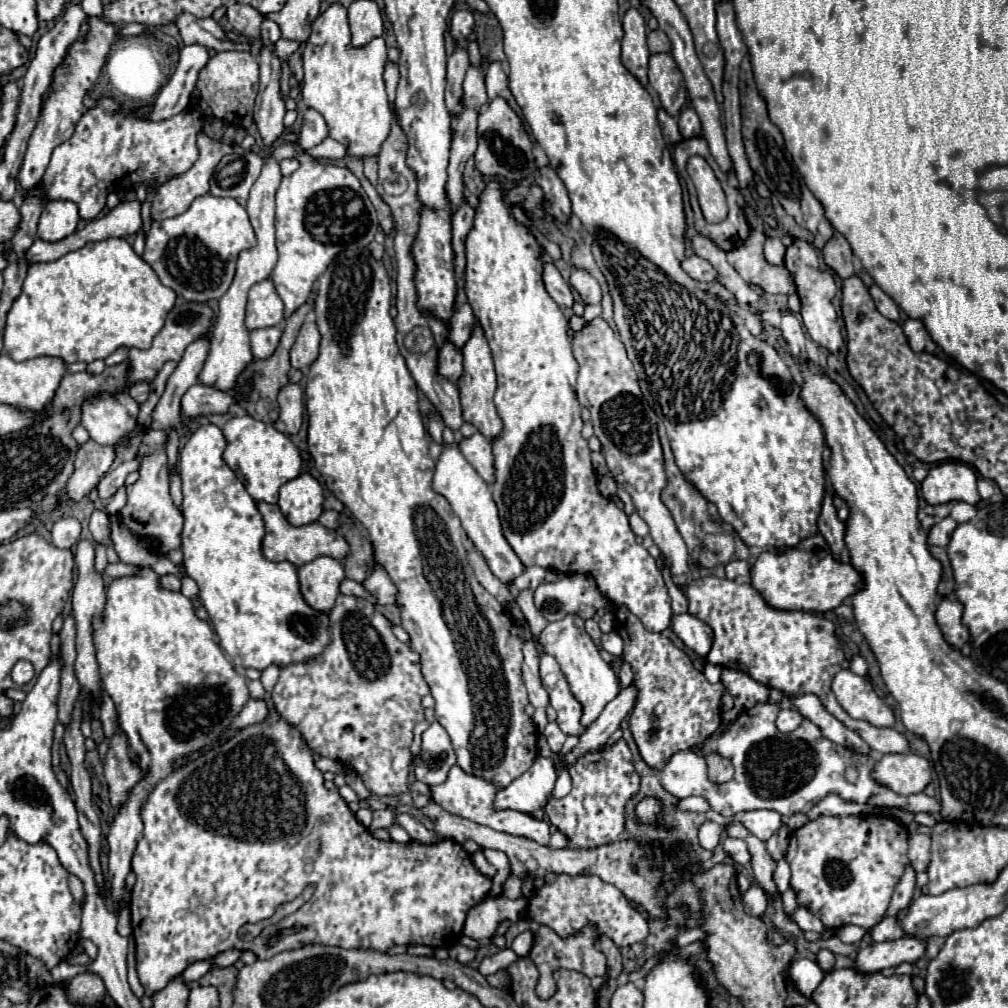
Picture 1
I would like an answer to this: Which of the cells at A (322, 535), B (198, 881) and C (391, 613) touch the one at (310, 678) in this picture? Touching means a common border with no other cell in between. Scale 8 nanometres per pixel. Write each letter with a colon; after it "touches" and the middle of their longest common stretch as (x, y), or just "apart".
A: apart
B: touches (294, 729)
C: touches (382, 614)

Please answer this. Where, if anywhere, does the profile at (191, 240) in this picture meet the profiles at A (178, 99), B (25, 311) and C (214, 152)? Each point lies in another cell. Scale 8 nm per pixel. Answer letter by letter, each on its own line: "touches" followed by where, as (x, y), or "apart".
A: apart
B: touches (159, 278)
C: touches (183, 211)

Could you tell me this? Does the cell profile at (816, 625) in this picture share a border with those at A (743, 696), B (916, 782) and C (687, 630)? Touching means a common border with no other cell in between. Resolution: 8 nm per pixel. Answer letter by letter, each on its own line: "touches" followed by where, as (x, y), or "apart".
A: touches (747, 674)
B: touches (895, 753)
C: touches (706, 625)

